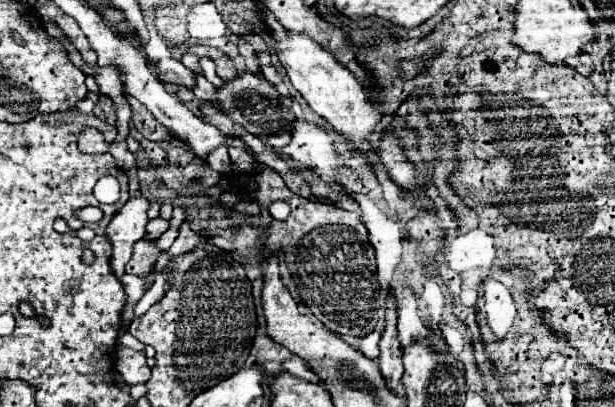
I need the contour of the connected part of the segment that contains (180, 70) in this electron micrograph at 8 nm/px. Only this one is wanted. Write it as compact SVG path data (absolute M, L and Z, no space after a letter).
M162 58L162 60L154 62L152 68L156 68L158 78L160 78L164 84L172 82L172 84L188 86L188 88L194 86L194 74L192 74L192 70L188 70L188 68L186 68L180 60L176 60L176 58Z

